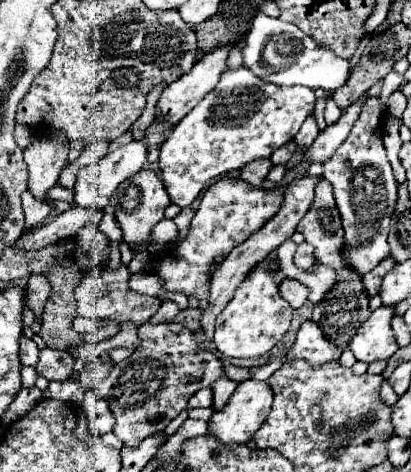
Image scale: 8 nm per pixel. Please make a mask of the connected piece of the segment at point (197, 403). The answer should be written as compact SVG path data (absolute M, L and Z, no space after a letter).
M198 390L198 394L194 394L188 402L188 408L212 408L212 390Z

